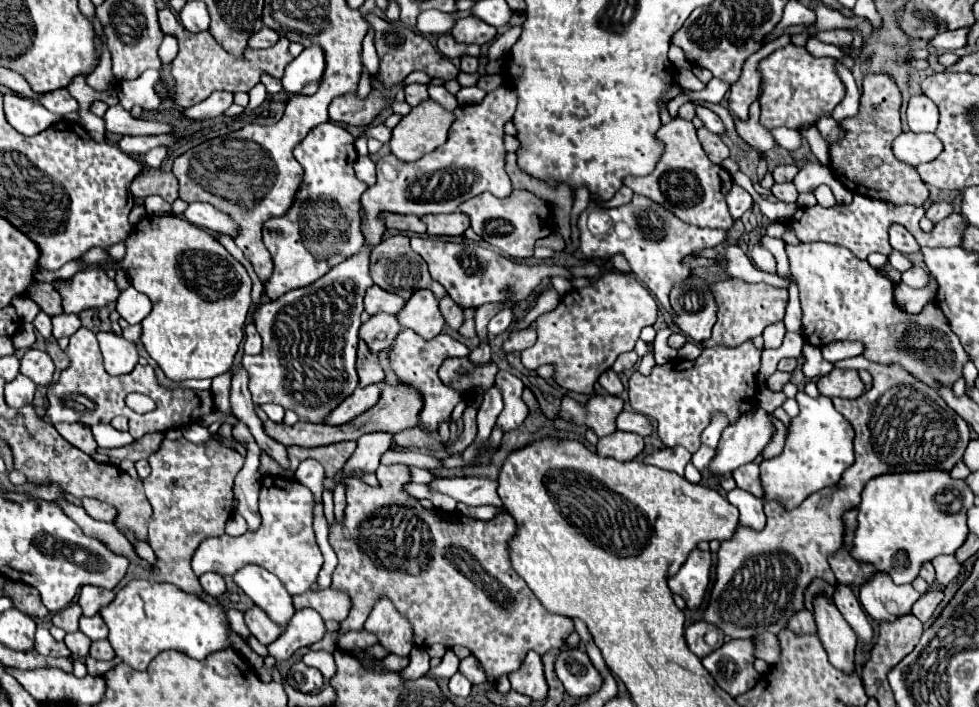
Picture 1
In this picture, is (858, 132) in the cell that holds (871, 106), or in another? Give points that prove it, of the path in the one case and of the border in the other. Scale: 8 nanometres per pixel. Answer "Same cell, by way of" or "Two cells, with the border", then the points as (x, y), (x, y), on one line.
Same cell, by way of (865, 120)

